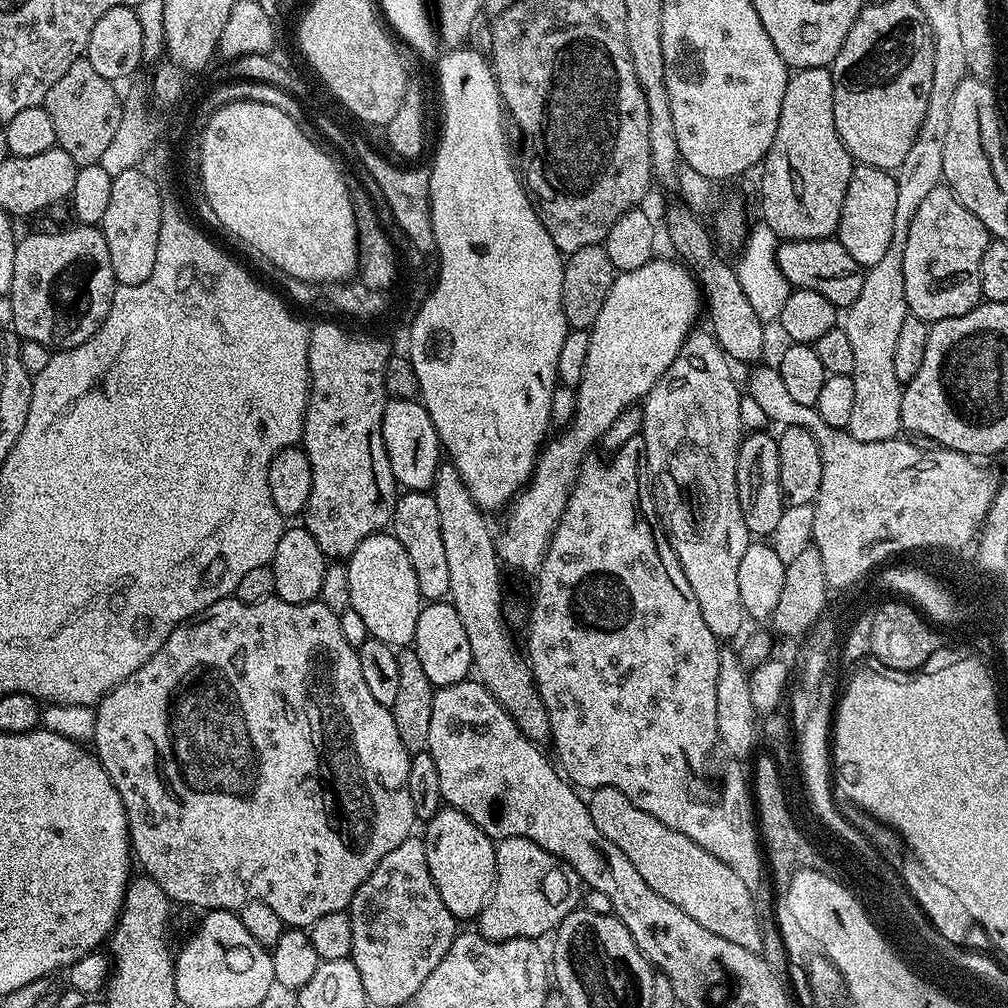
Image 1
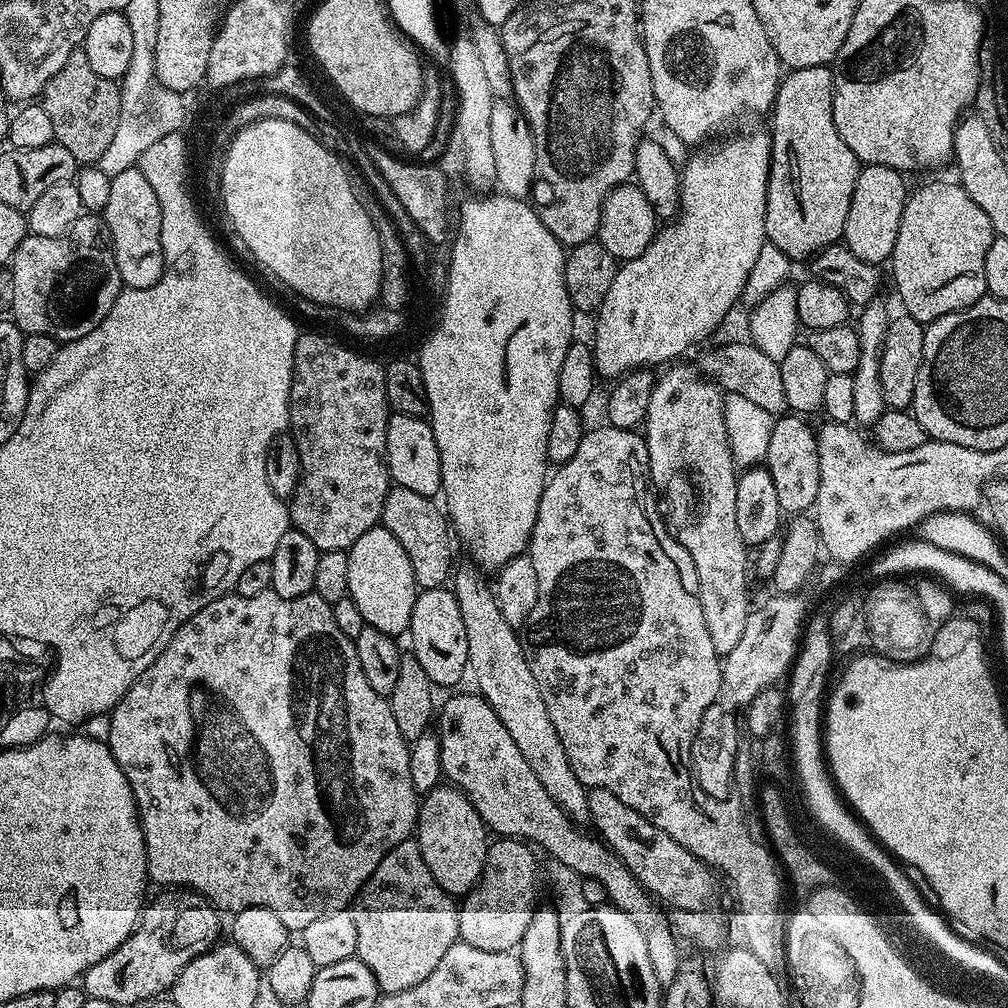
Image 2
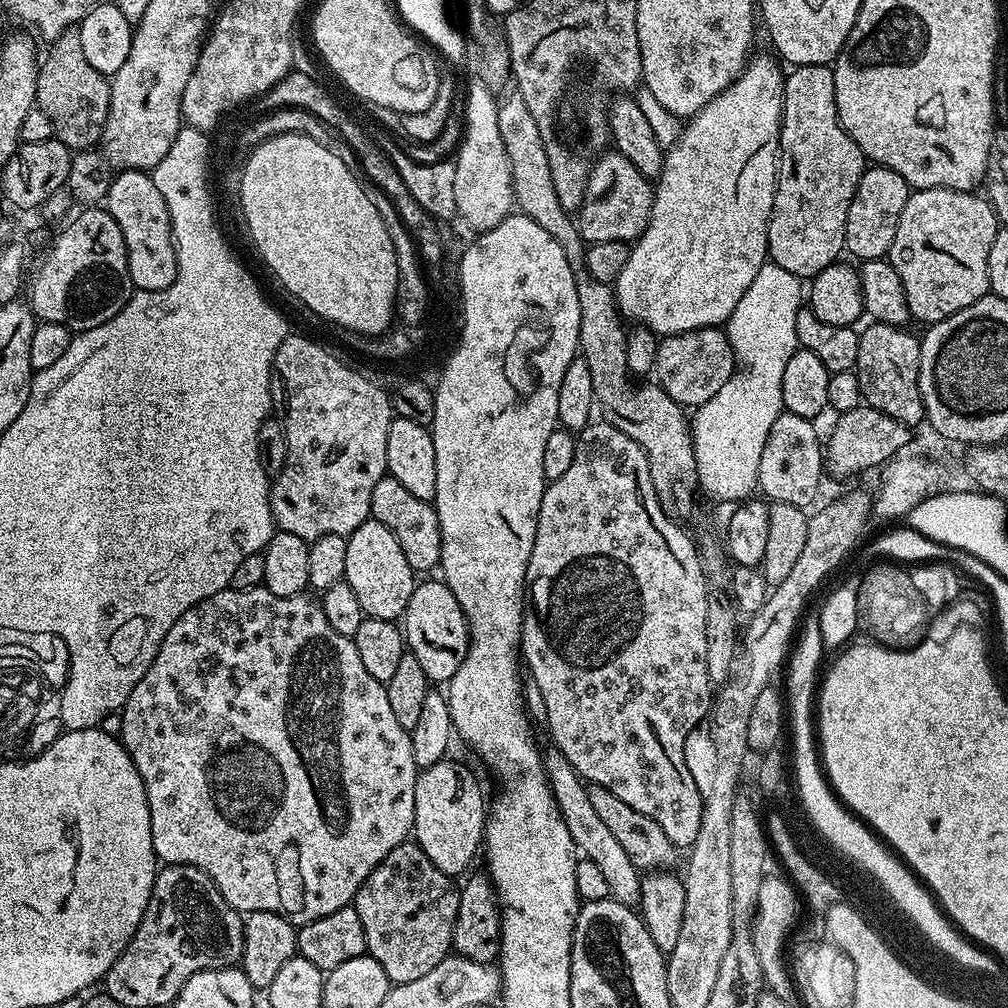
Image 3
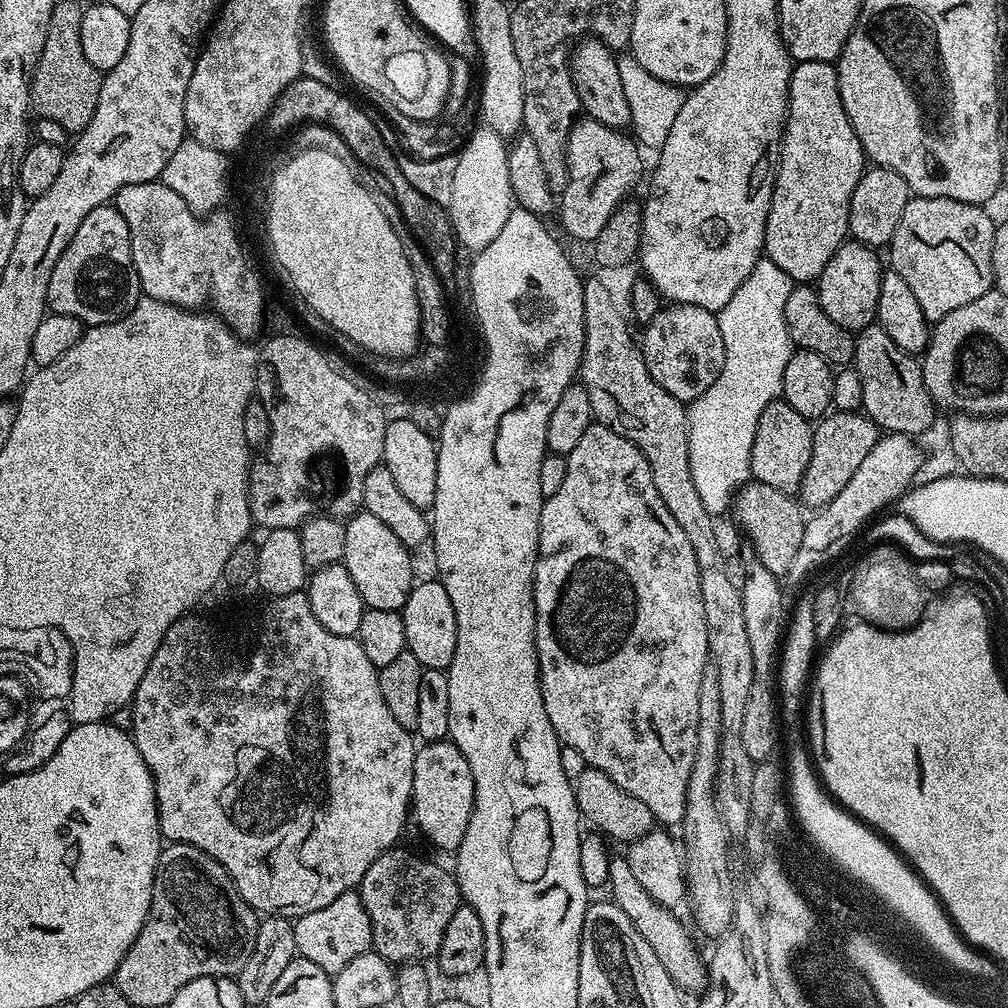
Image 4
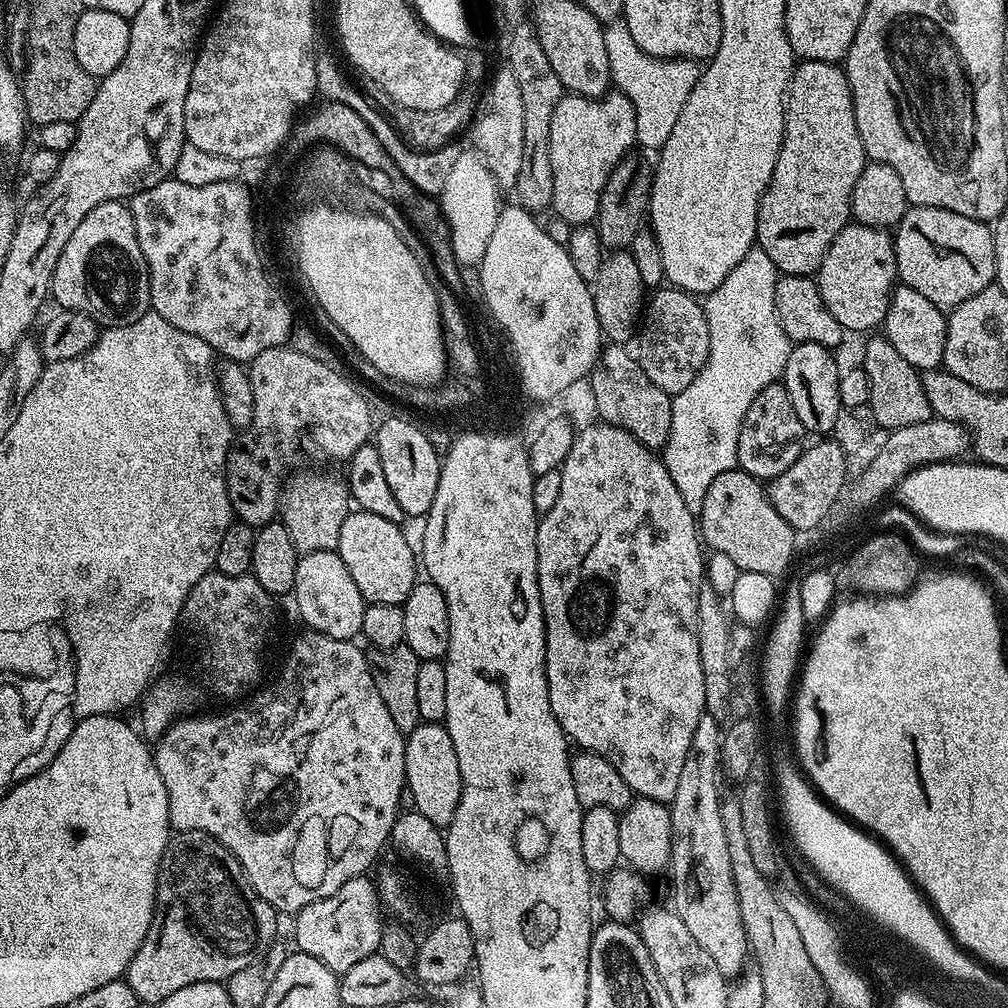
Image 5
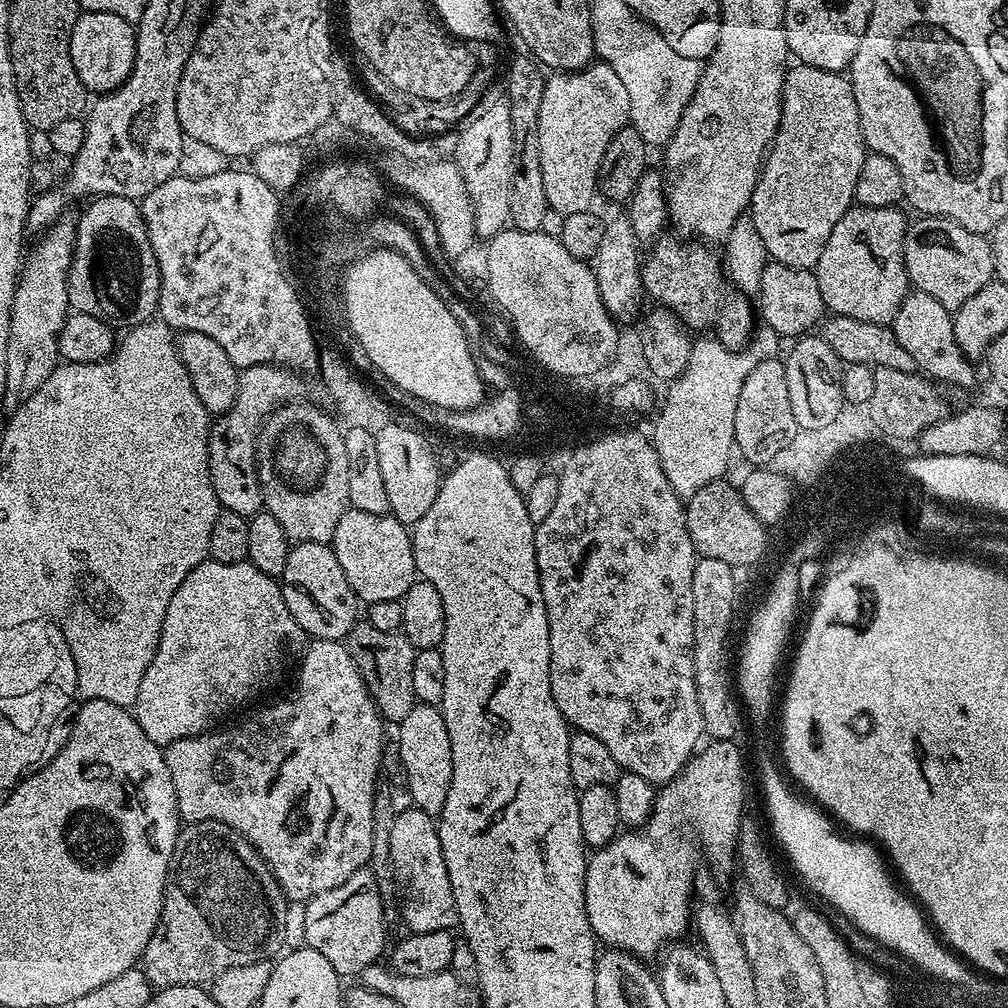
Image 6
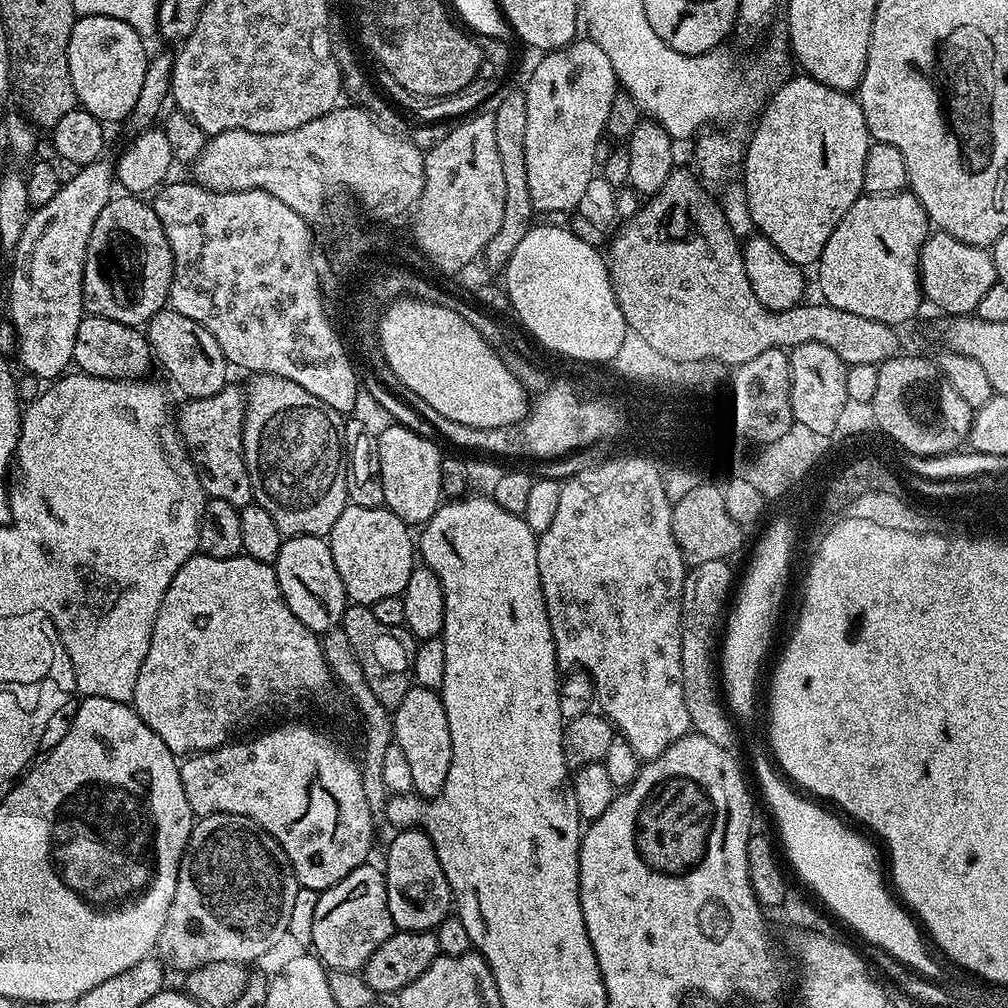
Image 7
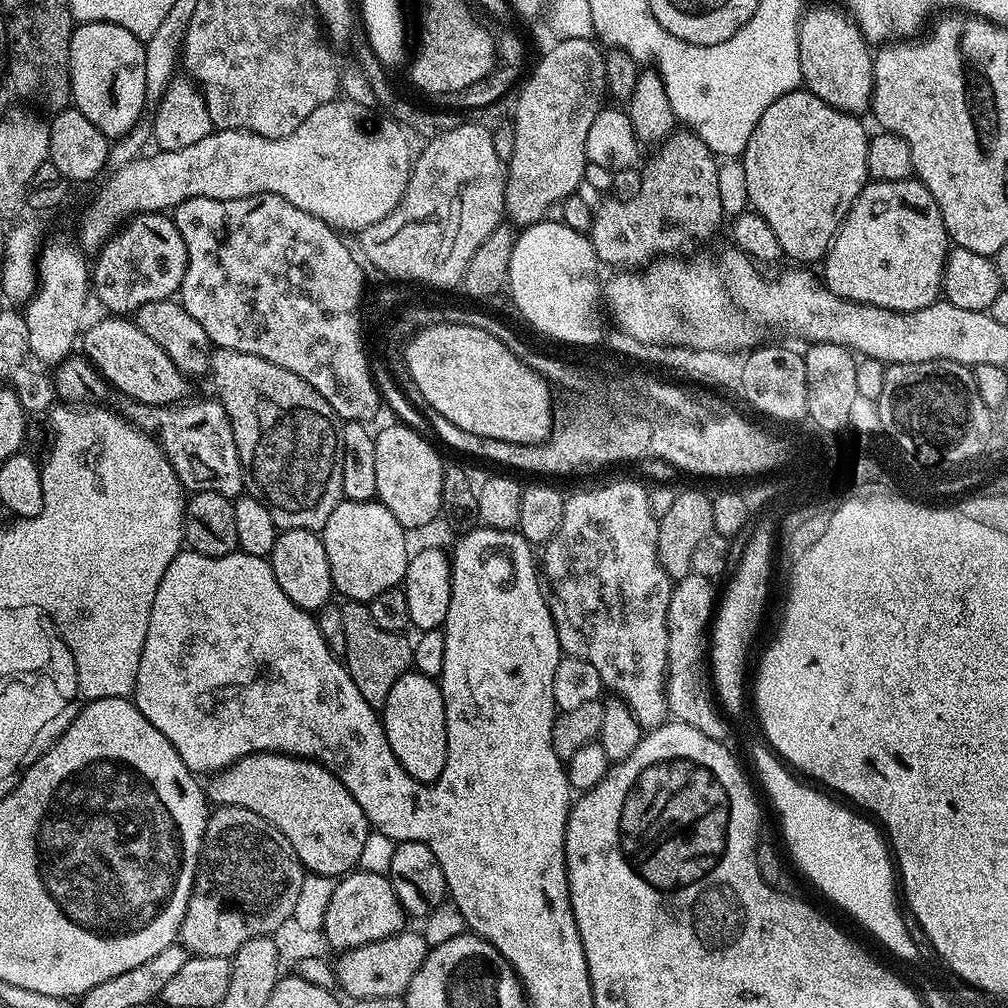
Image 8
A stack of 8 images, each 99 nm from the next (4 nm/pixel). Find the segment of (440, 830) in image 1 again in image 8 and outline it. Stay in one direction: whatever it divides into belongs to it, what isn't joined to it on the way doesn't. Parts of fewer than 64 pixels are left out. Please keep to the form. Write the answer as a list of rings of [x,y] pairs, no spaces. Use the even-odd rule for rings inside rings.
[[[415,670],[403,672],[398,682],[390,686],[390,694],[382,709],[382,719],[384,733],[392,747],[394,758],[406,770],[406,774],[410,774],[416,780],[421,780],[423,784],[435,782],[442,774],[448,757],[448,719],[439,683],[433,677],[423,676],[421,672]]]

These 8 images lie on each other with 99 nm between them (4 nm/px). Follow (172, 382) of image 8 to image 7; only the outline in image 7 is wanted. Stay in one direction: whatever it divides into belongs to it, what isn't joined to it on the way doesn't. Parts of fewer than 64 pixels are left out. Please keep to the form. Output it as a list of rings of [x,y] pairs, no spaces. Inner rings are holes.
[[[85,315],[78,322],[78,334],[74,334],[72,364],[88,376],[138,380],[149,375],[148,367],[153,367],[154,357],[145,333],[139,327],[114,322],[114,318]]]

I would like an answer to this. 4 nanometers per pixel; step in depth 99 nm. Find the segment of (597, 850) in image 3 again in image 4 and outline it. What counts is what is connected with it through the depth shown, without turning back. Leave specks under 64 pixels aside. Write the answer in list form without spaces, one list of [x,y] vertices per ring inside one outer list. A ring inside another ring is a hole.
[[[623,855],[612,856],[606,888],[607,891],[612,891],[611,899],[620,907],[622,914],[626,914],[630,922],[634,922],[638,934],[642,934],[642,938],[650,942],[650,950],[658,954],[662,966],[666,966],[666,974],[670,974],[677,988],[681,990],[693,988],[696,994],[703,993],[708,982],[705,957],[700,957],[691,934],[684,929],[683,922],[676,917],[677,913],[673,909],[664,908],[658,902],[654,902],[654,898],[650,898],[650,894],[642,890],[638,878],[630,870],[630,862]]]

